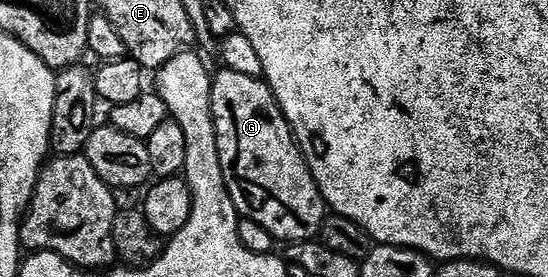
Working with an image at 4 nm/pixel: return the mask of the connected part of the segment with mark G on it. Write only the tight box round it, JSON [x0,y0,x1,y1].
[212,68,326,244]

